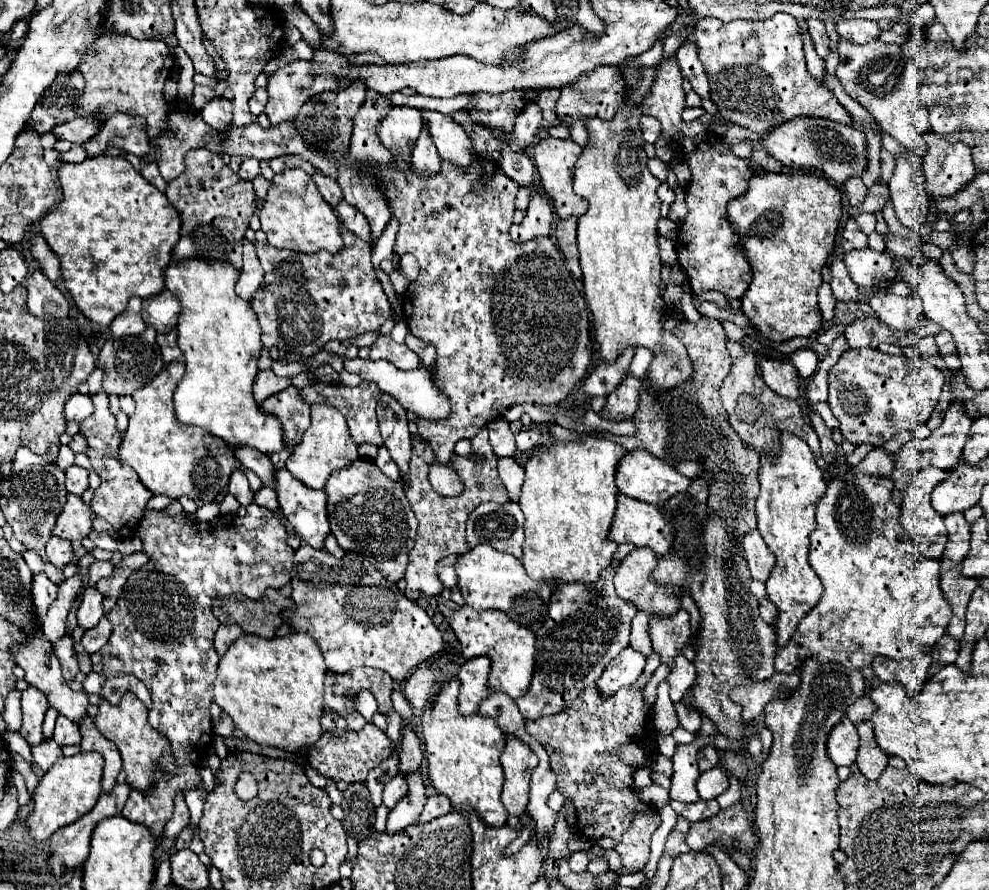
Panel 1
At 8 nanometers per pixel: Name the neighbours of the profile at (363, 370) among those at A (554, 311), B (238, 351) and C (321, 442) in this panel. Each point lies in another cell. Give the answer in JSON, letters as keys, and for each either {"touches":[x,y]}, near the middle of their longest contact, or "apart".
{"A":{"touches":[445,397]},"B":"apart","C":"apart"}

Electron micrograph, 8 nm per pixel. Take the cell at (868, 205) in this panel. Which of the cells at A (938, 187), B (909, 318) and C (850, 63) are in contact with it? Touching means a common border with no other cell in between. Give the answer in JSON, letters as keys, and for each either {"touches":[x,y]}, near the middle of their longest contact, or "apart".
{"A":"apart","B":"apart","C":"apart"}

